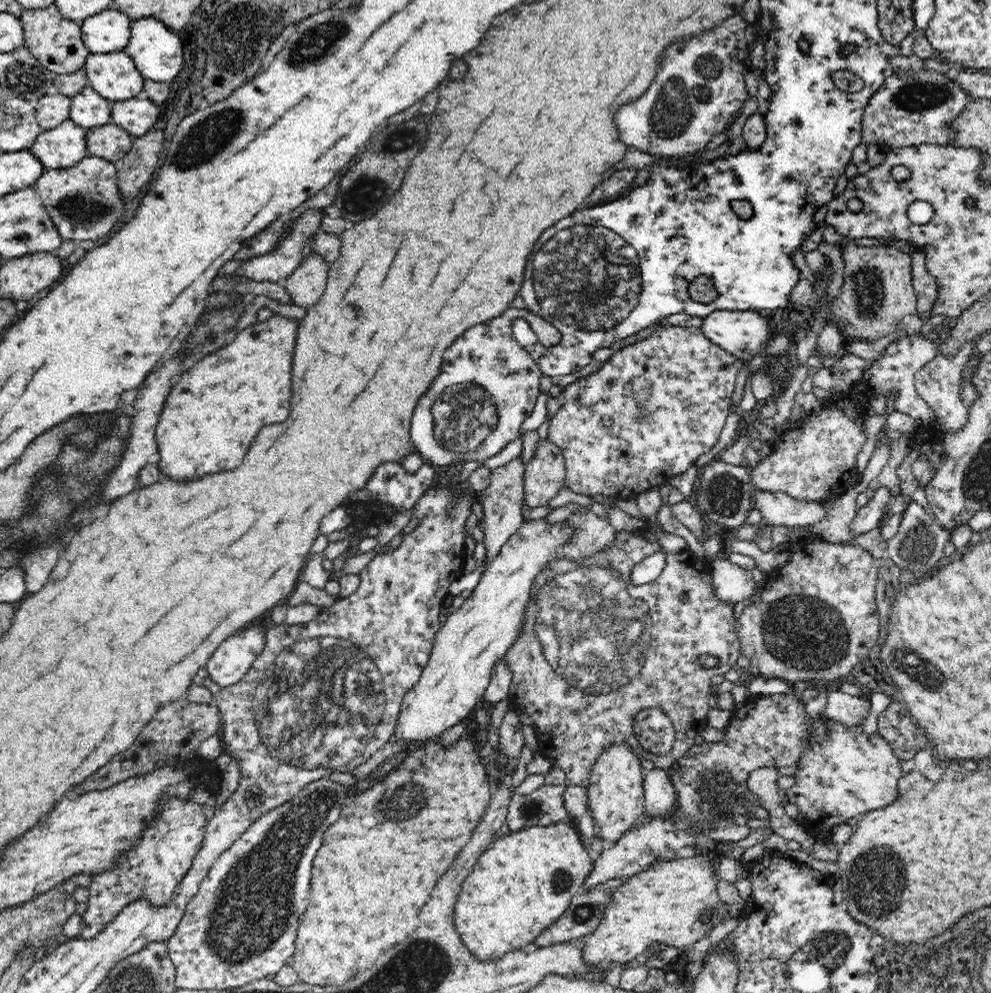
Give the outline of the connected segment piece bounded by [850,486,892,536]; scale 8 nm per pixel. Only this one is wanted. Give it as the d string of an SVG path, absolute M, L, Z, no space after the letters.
M881 486L876 489L871 501L868 501L867 505L857 509L854 520L850 522L850 531L858 536L876 529L891 499L890 492L886 487Z

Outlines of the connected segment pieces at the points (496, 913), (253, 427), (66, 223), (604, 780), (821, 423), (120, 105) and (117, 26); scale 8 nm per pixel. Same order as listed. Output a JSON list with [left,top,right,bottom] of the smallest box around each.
[[454,822,593,960],[155,314,299,482],[33,156,125,243],[588,744,645,845],[749,397,866,501],[111,98,160,137],[80,8,132,54]]

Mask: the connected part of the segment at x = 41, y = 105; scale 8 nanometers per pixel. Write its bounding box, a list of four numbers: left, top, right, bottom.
[34,94,71,131]

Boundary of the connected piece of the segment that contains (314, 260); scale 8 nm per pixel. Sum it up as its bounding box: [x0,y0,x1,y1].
[283,254,329,309]

